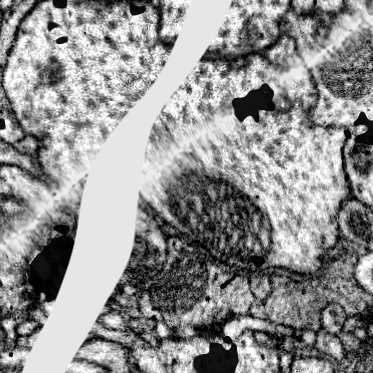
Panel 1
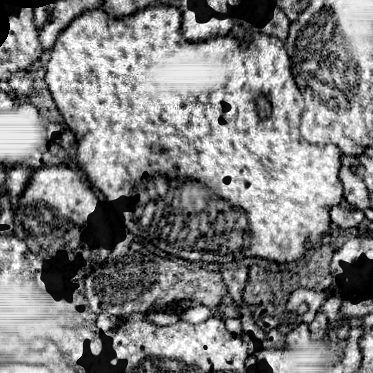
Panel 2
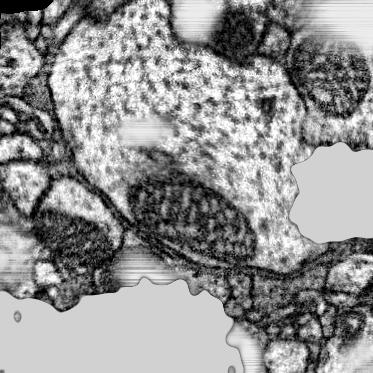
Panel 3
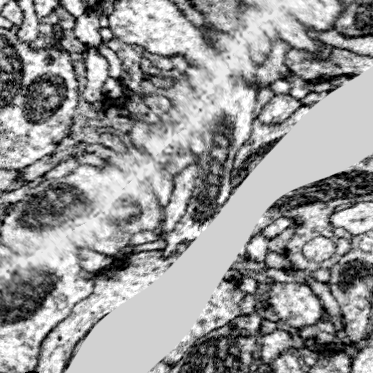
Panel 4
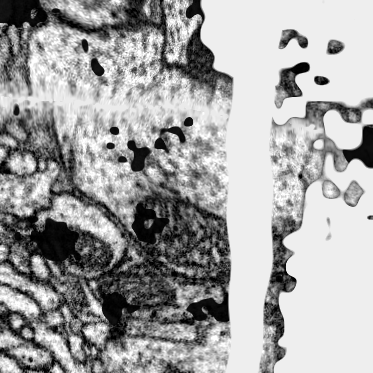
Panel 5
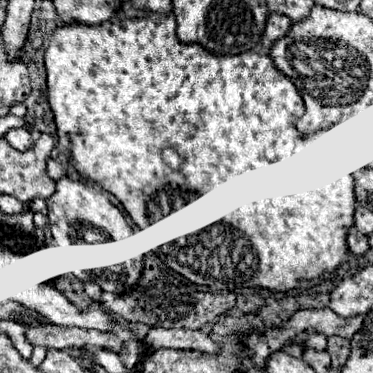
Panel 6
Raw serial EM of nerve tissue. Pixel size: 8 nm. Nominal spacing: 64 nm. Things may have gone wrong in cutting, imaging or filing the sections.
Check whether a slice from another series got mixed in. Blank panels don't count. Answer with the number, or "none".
4

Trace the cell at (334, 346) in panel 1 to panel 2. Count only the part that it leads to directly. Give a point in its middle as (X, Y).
(298, 337)

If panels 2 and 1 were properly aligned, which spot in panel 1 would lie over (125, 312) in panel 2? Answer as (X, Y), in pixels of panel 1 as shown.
(181, 326)

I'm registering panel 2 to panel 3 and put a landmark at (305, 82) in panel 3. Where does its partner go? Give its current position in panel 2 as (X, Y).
(303, 79)

